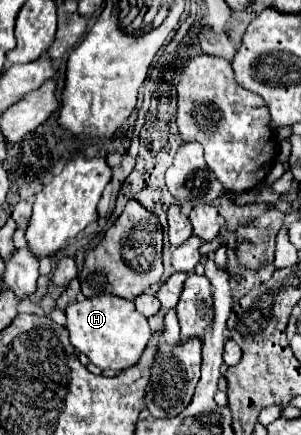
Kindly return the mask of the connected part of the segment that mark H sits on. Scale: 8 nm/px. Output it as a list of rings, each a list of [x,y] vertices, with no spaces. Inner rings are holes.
[[[100,294],[86,298],[82,302],[68,304],[66,328],[70,332],[70,342],[78,352],[86,354],[94,366],[102,370],[112,368],[116,372],[136,364],[152,336],[148,320],[136,312],[134,304],[112,294]]]

